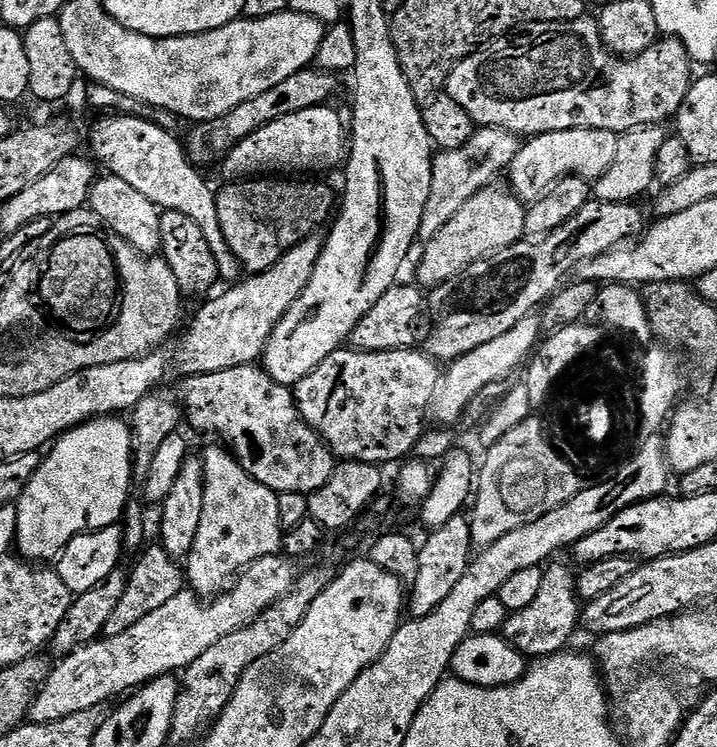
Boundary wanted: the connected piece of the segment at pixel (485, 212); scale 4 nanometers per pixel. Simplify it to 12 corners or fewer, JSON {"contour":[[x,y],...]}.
{"contour":[[488,184],[423,245],[419,287],[525,239],[525,205]]}

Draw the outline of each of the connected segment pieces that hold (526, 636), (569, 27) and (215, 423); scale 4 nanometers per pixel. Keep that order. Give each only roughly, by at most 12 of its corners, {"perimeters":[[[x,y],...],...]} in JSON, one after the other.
{"perimeters":[[[552,562],[502,635],[526,658],[553,656],[578,632],[575,571]],[[599,23],[525,24],[450,74],[481,128],[521,138],[671,121],[679,40],[616,56]],[[256,364],[185,375],[182,416],[274,493],[334,453]]]}

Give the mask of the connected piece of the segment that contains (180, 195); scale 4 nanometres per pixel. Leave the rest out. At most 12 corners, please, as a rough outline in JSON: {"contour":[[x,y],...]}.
{"contour":[[104,117],[95,163],[206,234],[226,284],[242,269],[216,192],[181,137],[152,120]]}

